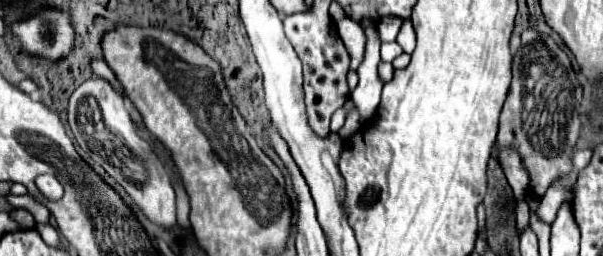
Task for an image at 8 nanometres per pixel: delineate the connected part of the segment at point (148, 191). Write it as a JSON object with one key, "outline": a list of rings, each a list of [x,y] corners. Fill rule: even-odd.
{"outline":[[[91,77],[71,93],[67,125],[85,155],[127,191],[149,221],[165,229],[175,227],[175,191],[171,187],[169,171],[155,155],[151,145],[135,133],[133,121],[125,109],[125,97],[113,89],[109,81]]]}

